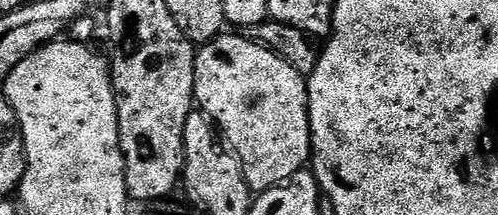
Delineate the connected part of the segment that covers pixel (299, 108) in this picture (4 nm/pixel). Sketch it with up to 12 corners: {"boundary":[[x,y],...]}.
{"boundary":[[222,33],[197,48],[194,97],[251,192],[311,162],[306,79]]}

